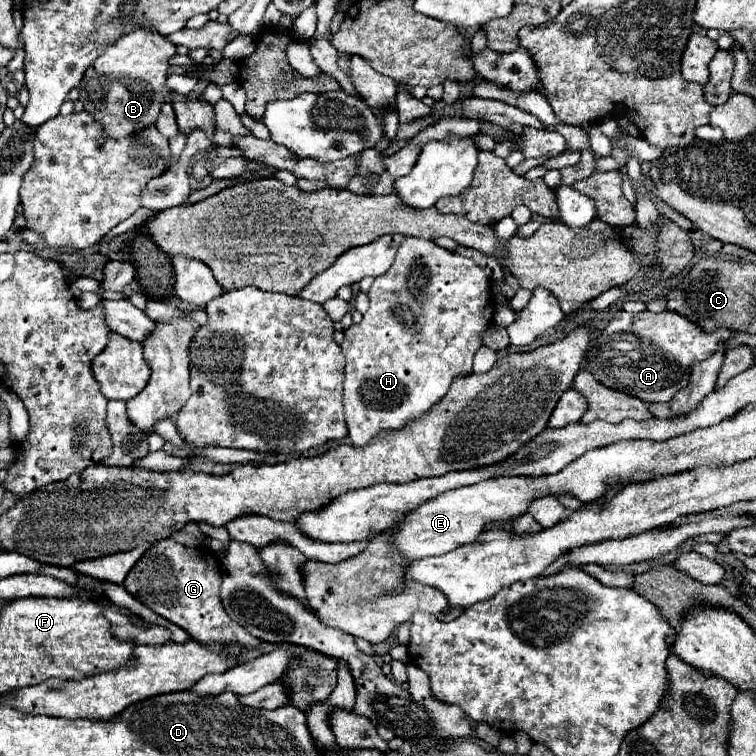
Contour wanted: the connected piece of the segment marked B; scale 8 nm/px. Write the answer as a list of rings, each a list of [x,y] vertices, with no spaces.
[[[143,26],[119,38],[105,54],[101,54],[93,66],[85,72],[79,88],[79,100],[85,110],[103,124],[111,138],[121,138],[145,130],[157,122],[161,104],[171,102],[169,88],[165,84],[169,70],[169,56],[175,54],[175,44],[167,36],[145,30]]]

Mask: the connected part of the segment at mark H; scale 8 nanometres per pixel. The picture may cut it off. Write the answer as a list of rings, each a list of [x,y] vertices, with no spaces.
[[[405,238],[401,242],[393,266],[383,276],[377,276],[373,280],[373,284],[371,284],[371,288],[369,288],[367,294],[369,294],[369,300],[371,300],[369,310],[363,314],[363,320],[357,326],[349,326],[343,332],[345,334],[345,340],[341,342],[343,356],[347,358],[347,368],[345,368],[345,396],[343,396],[345,420],[347,420],[351,444],[355,448],[367,446],[371,442],[371,438],[379,436],[381,432],[403,430],[405,426],[421,420],[449,392],[449,386],[451,386],[451,382],[455,378],[469,374],[471,372],[471,364],[473,364],[473,356],[483,346],[483,334],[493,324],[493,310],[495,310],[495,302],[493,302],[493,296],[491,296],[491,290],[489,290],[489,278],[483,274],[483,268],[479,268],[473,260],[469,260],[465,256],[459,256],[455,252],[449,252],[449,250],[437,246],[435,242],[421,240],[421,238]]]

